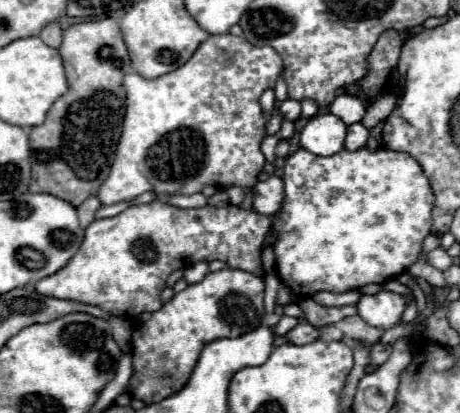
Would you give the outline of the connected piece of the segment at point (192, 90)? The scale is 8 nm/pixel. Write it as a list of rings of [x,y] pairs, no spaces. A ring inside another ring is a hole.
[[[225,33],[209,35],[209,39],[197,47],[183,67],[157,79],[145,79],[139,73],[129,73],[123,79],[123,87],[127,91],[123,133],[111,173],[99,189],[99,201],[103,205],[113,205],[119,201],[131,201],[145,191],[193,195],[205,185],[219,189],[227,189],[229,185],[253,187],[265,165],[265,157],[259,147],[267,135],[267,115],[259,105],[259,97],[267,87],[275,87],[281,67],[283,61],[273,47],[255,47],[245,41],[245,37]]]

